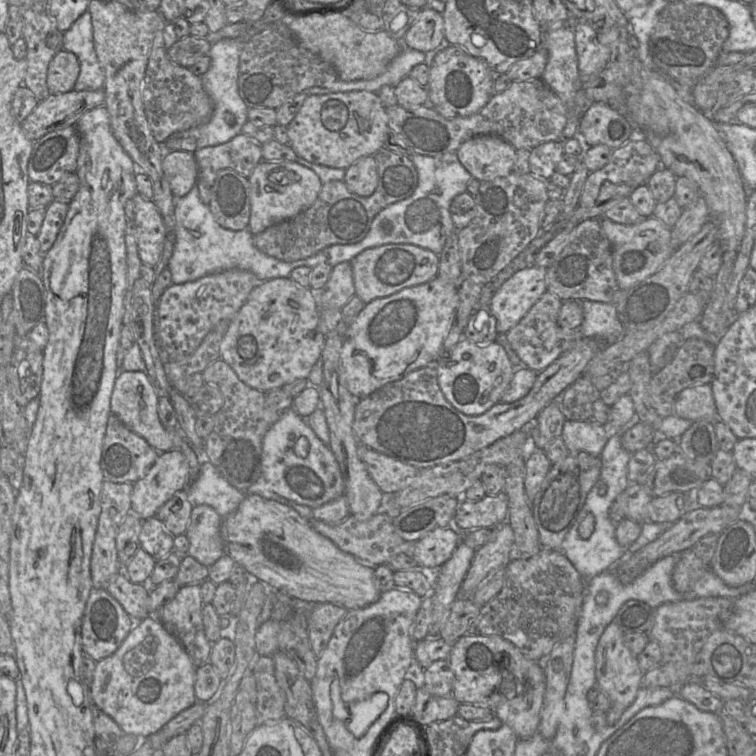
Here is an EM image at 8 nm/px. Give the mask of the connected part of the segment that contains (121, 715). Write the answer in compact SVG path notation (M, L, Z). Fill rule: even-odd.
M149 615L141 621L134 621L134 627L119 648L96 662L94 680L90 687L91 701L109 715L123 733L148 737L197 702L194 690L196 668L177 638L165 628L158 617Z

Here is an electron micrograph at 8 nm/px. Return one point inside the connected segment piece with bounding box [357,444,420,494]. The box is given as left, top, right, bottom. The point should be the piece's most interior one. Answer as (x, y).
(390, 475)

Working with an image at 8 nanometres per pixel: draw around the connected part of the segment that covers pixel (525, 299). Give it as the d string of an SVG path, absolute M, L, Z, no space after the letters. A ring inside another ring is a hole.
M535 265L521 269L493 293L489 307L496 318L498 334L515 327L547 292L546 269Z

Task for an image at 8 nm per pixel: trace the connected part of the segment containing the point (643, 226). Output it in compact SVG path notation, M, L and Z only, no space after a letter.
M655 216L644 218L636 224L620 224L602 217L601 227L612 245L613 270L618 286L627 290L655 274L673 254L671 228Z

